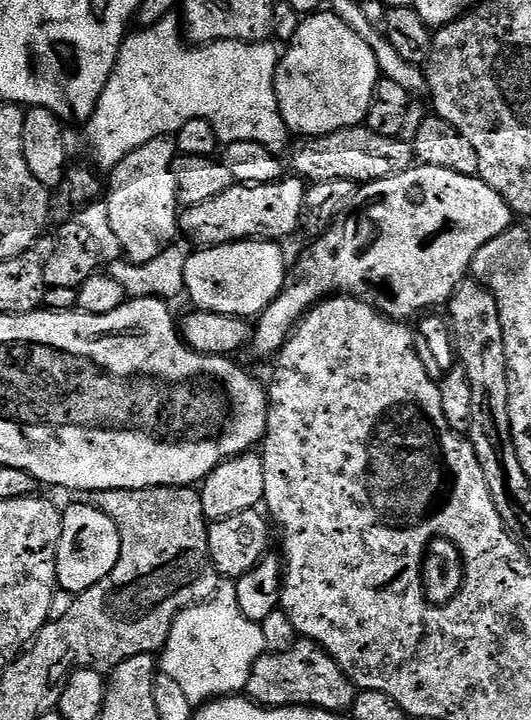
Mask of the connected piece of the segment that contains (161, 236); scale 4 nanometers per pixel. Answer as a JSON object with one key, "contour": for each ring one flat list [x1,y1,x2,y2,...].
{"contour":[[175,135,159,136,146,142,146,146,138,146,138,150,126,154,126,158,107,173,107,187,108,184,112,187,106,197,110,230,114,230,121,253,130,263,153,261,177,239,178,205,172,173,177,155]]}

